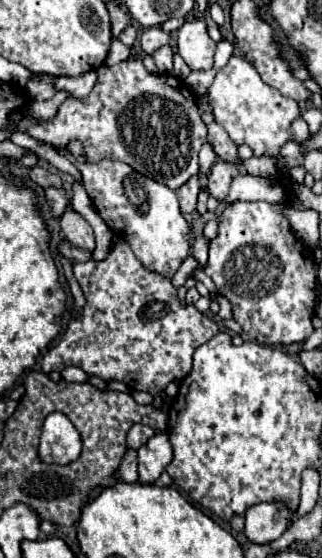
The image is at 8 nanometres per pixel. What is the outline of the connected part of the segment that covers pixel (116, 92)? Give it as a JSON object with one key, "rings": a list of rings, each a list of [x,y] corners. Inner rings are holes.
{"rings":[[[127,59],[117,65],[103,65],[97,69],[99,81],[89,93],[87,99],[67,99],[59,111],[57,117],[49,123],[33,123],[27,119],[27,131],[31,137],[51,145],[51,147],[65,147],[71,139],[81,139],[87,161],[95,163],[101,159],[119,159],[127,165],[131,165],[135,171],[171,187],[177,189],[183,183],[189,181],[189,177],[199,173],[197,165],[197,153],[201,145],[205,143],[207,137],[207,127],[199,115],[197,103],[193,93],[183,81],[177,81],[173,75],[159,75],[159,73],[149,73],[139,59]]]}

